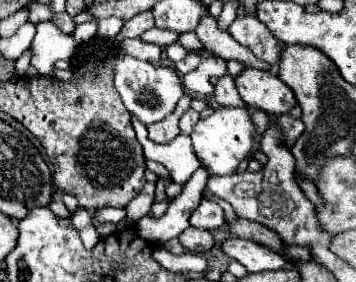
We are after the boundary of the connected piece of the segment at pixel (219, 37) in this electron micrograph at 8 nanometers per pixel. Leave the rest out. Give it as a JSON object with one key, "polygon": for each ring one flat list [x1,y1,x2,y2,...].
{"polygon":[[204,17,202,25,198,25,196,29,198,39,204,43,204,47,216,55,220,55,222,59,238,59,242,61,246,67,258,67,258,69,270,69,268,65,264,65,264,61,256,59,246,47,242,47,234,37,230,37,230,33,220,31,216,25,214,17]]}

